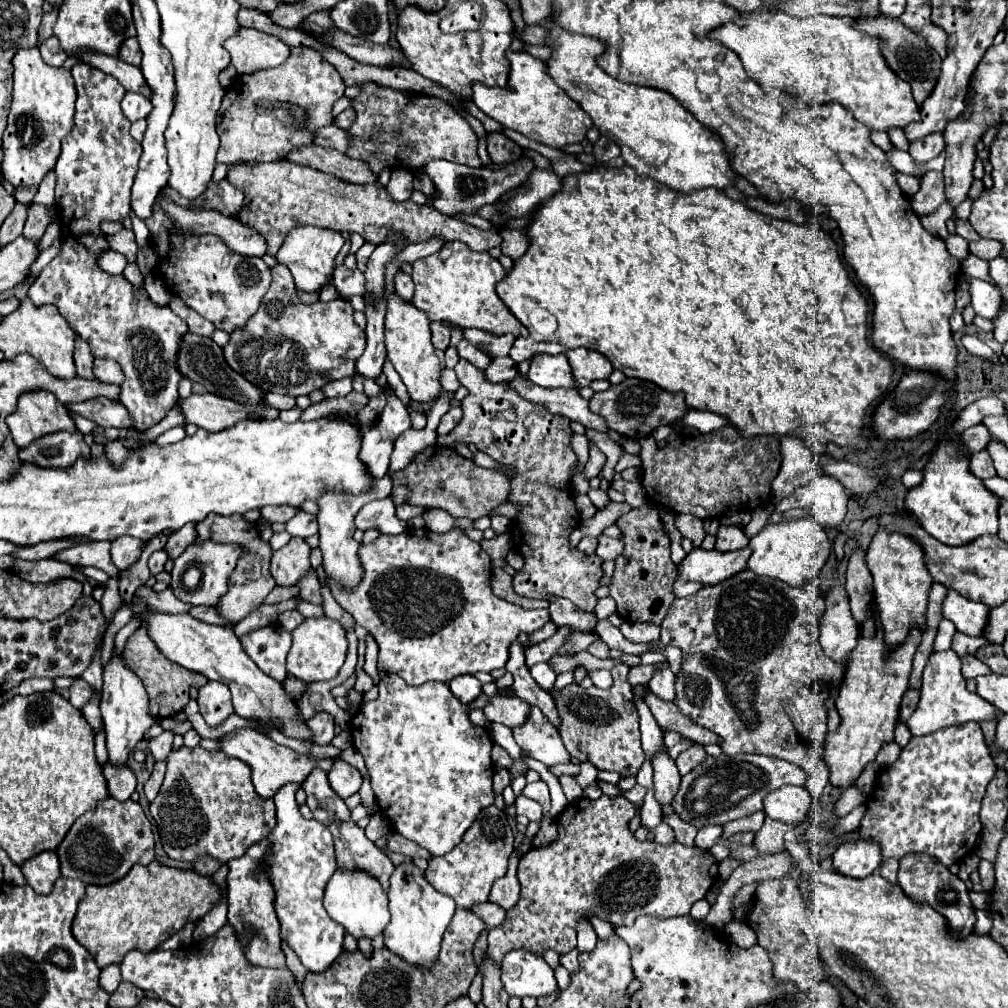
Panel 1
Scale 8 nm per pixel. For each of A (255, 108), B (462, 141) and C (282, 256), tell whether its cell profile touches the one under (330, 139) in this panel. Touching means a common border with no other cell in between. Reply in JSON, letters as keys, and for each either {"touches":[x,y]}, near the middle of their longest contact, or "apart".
{"A":{"touches":[318,128]},"B":{"touches":[349,141]},"C":"apart"}

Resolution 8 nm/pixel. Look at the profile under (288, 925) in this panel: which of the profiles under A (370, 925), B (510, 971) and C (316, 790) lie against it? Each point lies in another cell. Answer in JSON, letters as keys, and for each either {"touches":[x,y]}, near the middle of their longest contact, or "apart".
{"A":{"touches":[324,906]},"B":"apart","C":{"touches":[331,836]}}

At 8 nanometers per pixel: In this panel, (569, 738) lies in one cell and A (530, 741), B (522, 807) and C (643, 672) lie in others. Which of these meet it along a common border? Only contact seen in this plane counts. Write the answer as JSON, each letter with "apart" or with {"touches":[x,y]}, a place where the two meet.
{"A":{"touches":[563,743]},"B":"apart","C":{"touches":[628,678]}}

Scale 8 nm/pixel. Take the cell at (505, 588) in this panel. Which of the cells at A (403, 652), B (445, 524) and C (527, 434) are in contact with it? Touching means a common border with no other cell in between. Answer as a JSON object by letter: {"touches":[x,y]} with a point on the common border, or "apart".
{"A":{"touches":[516,604]},"B":"apart","C":{"touches":[521,595]}}

